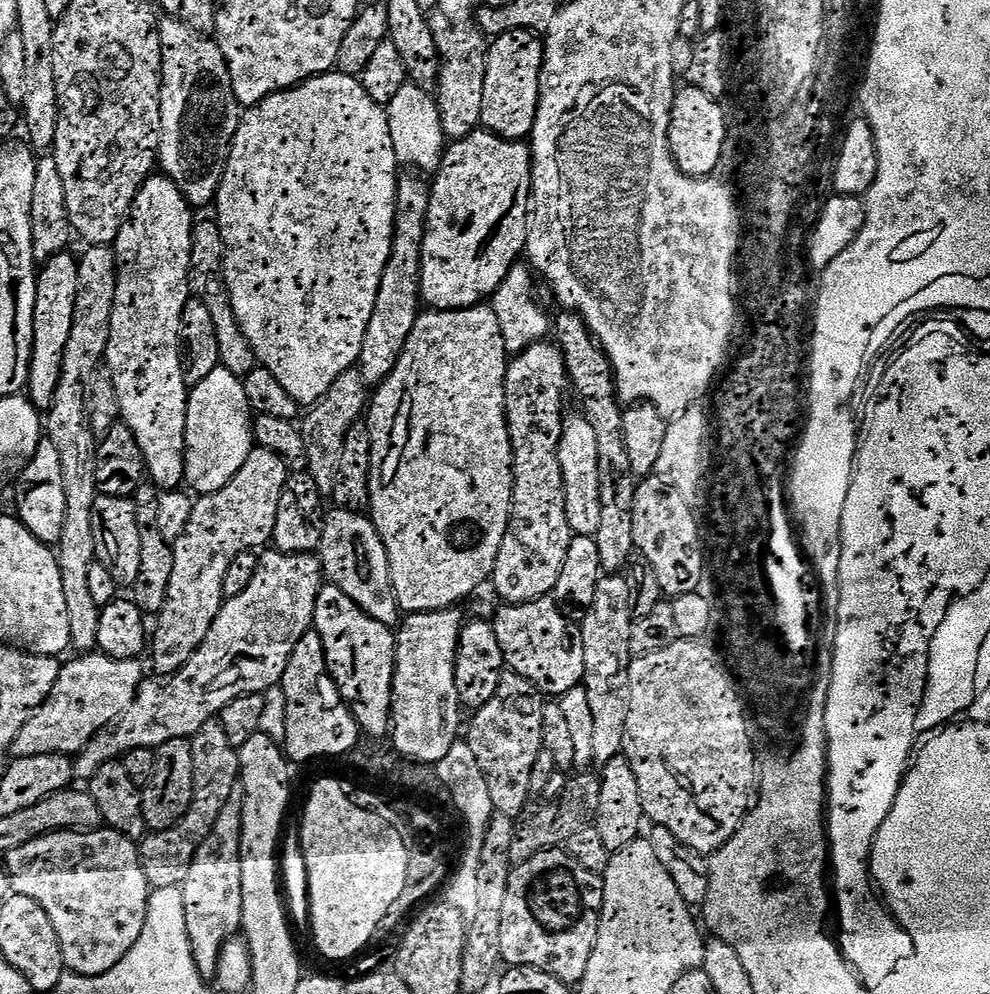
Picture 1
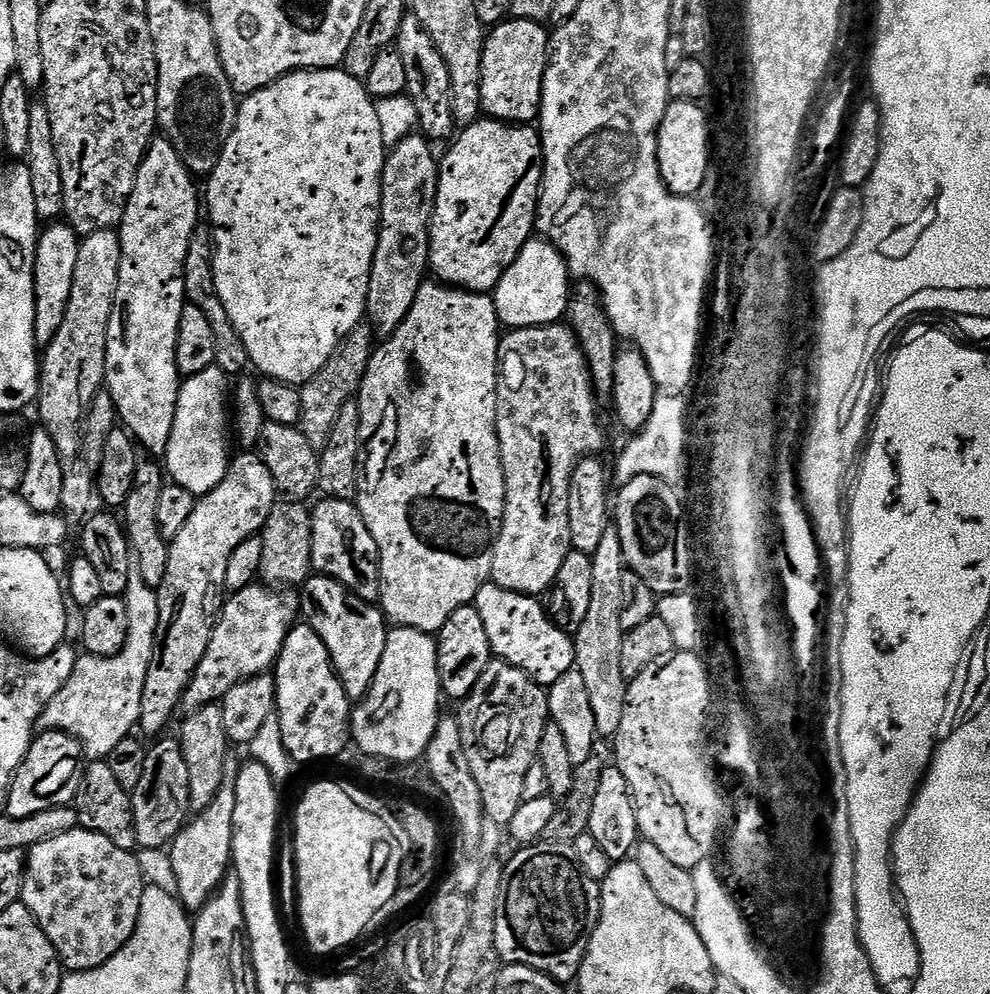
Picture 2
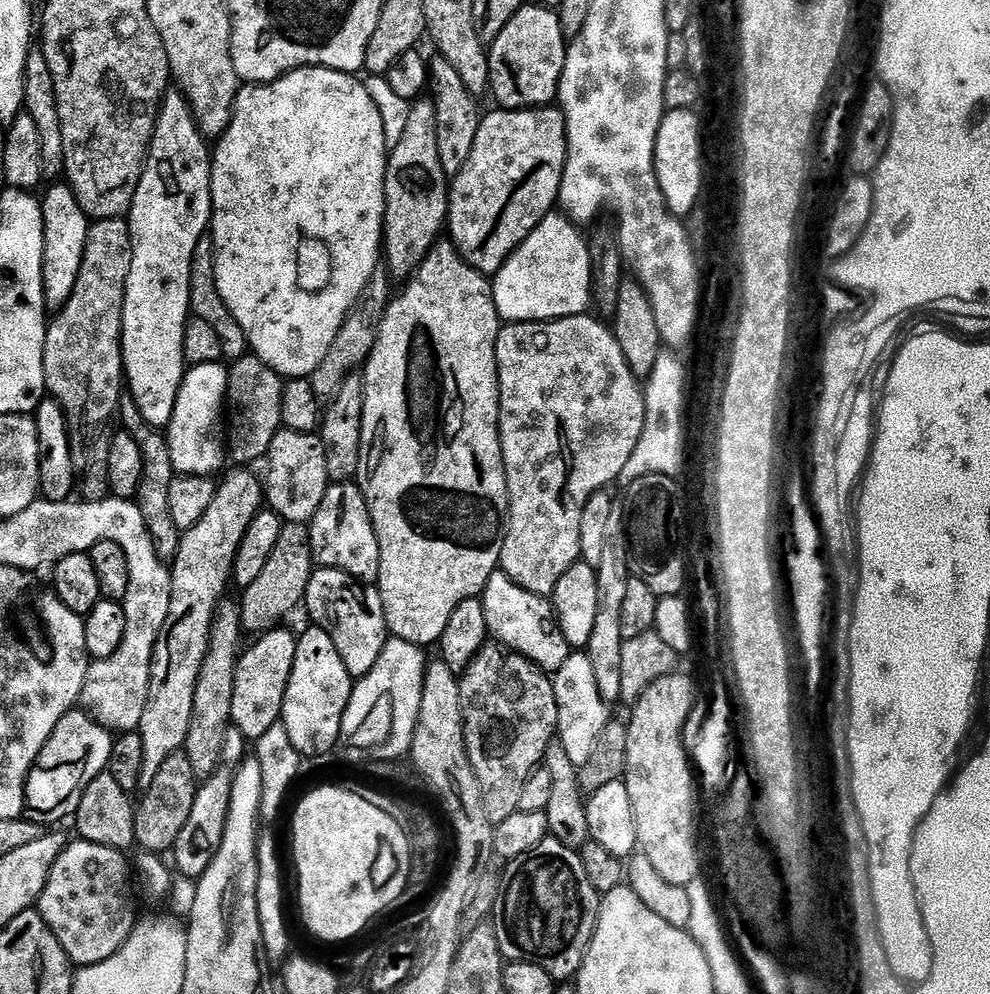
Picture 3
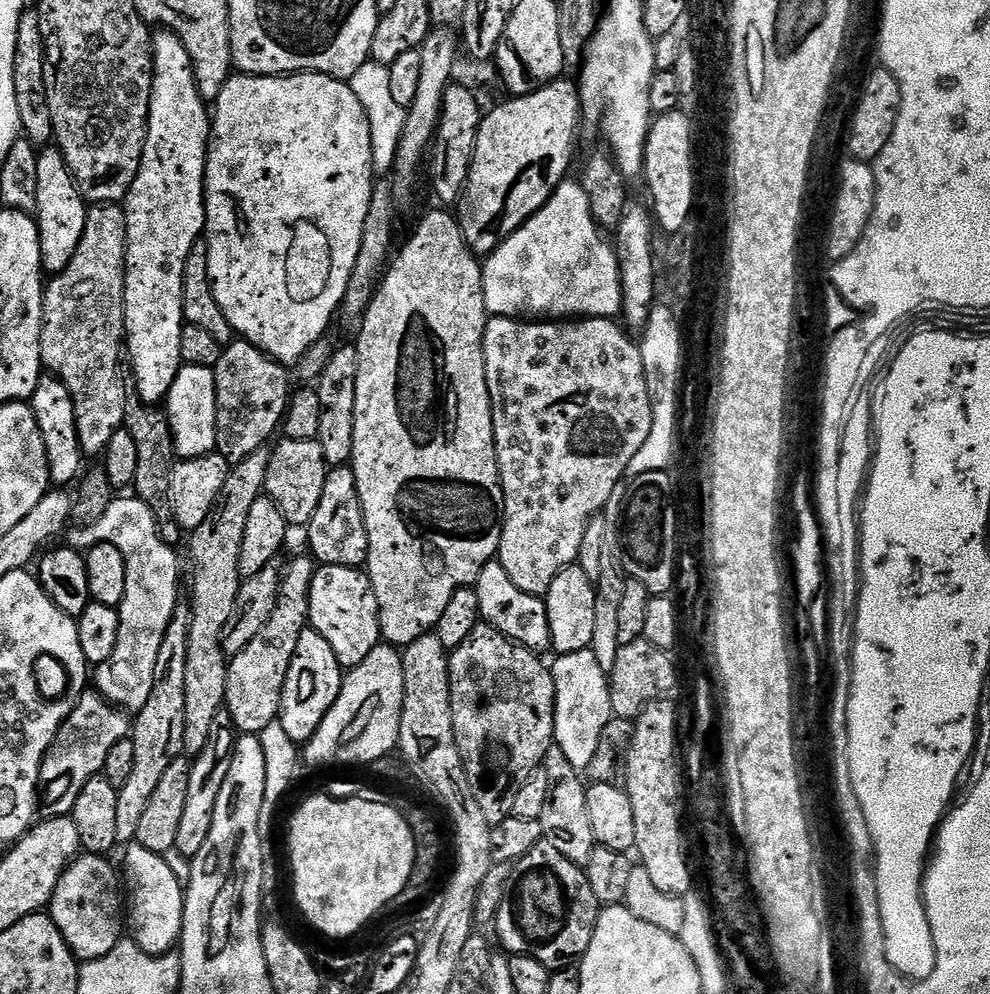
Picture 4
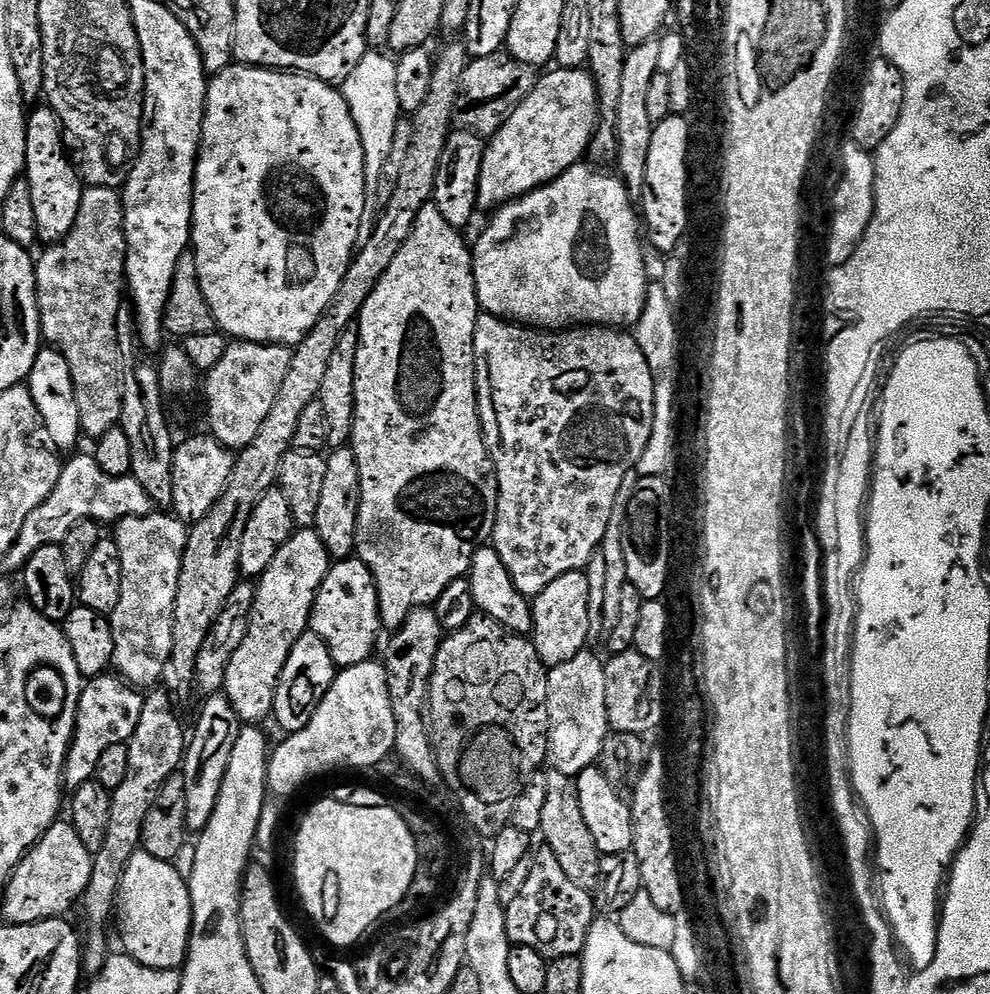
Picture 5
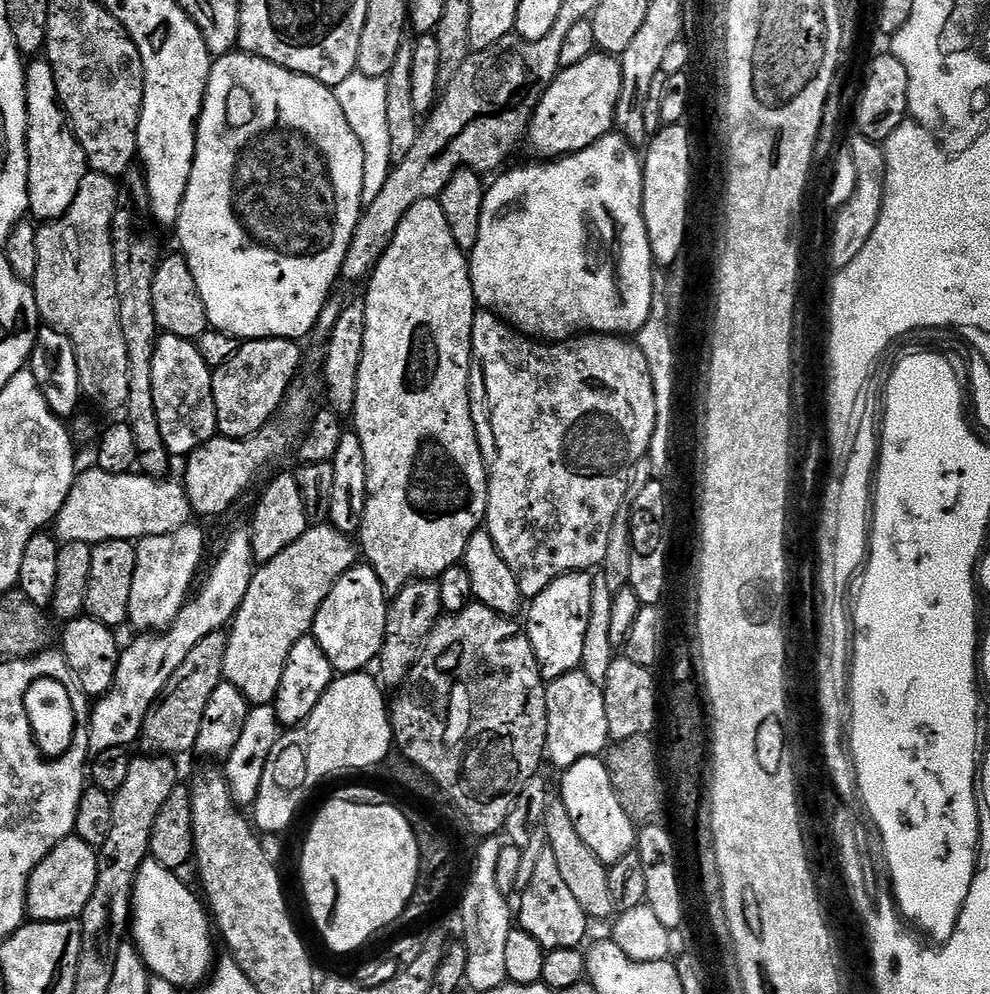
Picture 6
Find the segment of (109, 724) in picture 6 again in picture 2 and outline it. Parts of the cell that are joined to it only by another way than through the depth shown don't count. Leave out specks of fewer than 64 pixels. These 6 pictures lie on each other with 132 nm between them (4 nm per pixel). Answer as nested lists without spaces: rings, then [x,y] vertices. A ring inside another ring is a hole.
[[[40,732],[33,739],[26,758],[12,778],[12,785],[8,787],[7,815],[30,818],[30,814],[42,814],[42,810],[50,810],[54,806],[71,805],[78,794],[85,767],[84,747],[70,734]]]

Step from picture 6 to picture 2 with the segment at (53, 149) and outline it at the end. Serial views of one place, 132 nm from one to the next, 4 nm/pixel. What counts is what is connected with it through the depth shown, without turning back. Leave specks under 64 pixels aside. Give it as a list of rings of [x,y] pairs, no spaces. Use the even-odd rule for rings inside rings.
[[[52,222],[39,233],[34,262],[34,338],[37,345],[47,346],[58,326],[66,318],[66,306],[70,302],[70,290],[74,286],[74,266],[78,263],[81,237],[67,222]]]

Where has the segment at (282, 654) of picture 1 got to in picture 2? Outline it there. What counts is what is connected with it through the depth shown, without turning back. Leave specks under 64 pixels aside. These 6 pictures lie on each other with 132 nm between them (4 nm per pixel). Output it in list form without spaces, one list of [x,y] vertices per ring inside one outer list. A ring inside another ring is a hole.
[[[257,582],[241,592],[231,593],[221,607],[210,646],[184,692],[183,711],[189,714],[207,704],[215,704],[230,694],[234,686],[265,675],[280,657],[282,646],[300,615],[300,597],[292,590],[277,590]]]

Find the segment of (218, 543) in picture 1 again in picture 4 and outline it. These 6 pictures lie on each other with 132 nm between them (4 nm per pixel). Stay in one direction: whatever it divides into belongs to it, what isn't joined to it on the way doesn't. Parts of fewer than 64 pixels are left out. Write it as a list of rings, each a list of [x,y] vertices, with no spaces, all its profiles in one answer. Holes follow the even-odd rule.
[[[177,607],[172,615],[166,634],[162,638],[162,650],[158,650],[158,666],[154,666],[154,690],[142,710],[135,713],[130,728],[130,739],[134,742],[134,770],[126,786],[118,789],[118,814],[116,824],[117,841],[132,842],[136,839],[138,821],[158,786],[166,766],[174,762],[184,751],[184,711],[186,710],[186,650],[188,649],[188,621],[190,612],[187,607]]]

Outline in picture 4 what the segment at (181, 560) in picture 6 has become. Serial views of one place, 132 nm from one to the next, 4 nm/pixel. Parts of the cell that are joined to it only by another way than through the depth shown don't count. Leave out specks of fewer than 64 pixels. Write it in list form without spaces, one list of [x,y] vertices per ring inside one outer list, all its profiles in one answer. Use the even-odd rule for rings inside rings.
[[[139,498],[132,500],[113,499],[112,504],[88,528],[73,527],[72,536],[76,540],[88,540],[87,542],[99,542],[118,546],[122,558],[126,558],[126,594],[122,594],[122,602],[118,609],[120,621],[118,622],[118,646],[114,646],[114,654],[106,662],[95,665],[94,688],[109,704],[115,704],[117,708],[135,714],[146,706],[150,698],[150,690],[154,690],[154,666],[158,666],[158,650],[162,650],[162,638],[172,621],[172,615],[176,613],[180,596],[180,560],[176,557],[177,549],[160,536],[156,525],[156,519]]]

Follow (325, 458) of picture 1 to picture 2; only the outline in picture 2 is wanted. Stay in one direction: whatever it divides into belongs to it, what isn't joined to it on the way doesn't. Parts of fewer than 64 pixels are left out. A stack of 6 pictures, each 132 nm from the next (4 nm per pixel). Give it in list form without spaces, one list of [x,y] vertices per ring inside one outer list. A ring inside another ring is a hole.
[[[362,322],[340,343],[339,350],[331,356],[323,370],[312,380],[301,385],[302,418],[298,426],[305,434],[307,441],[310,442],[310,446],[316,451],[324,449],[328,443],[342,407],[345,406],[346,402],[357,397],[375,348],[375,333],[370,324]]]

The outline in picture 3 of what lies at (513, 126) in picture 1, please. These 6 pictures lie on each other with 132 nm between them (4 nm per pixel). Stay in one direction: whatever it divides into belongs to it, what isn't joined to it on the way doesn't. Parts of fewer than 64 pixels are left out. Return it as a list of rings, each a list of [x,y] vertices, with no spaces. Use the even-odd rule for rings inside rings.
[[[528,2],[519,8],[502,26],[502,34],[494,38],[488,48],[488,86],[490,96],[504,110],[513,108],[539,108],[557,99],[560,74],[568,44],[559,24],[559,14],[551,8],[541,8],[539,3]]]

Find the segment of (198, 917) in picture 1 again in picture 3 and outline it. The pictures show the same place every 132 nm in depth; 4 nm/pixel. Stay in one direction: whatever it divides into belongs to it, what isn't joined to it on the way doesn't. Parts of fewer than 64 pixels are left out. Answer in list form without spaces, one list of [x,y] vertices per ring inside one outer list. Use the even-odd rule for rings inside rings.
[[[229,727],[220,764],[214,770],[214,774],[210,778],[203,780],[199,787],[197,787],[194,806],[190,810],[190,818],[186,818],[186,826],[182,826],[182,834],[178,834],[178,842],[172,847],[170,860],[172,859],[173,861],[171,860],[171,863],[174,865],[174,868],[174,863],[176,863],[177,870],[186,879],[192,880],[191,882],[199,881],[200,876],[206,874],[206,866],[210,866],[210,862],[214,862],[214,854],[218,854],[218,846],[222,846],[222,834],[226,830],[226,814],[230,810],[230,790],[234,786],[236,772],[246,759],[244,747],[246,747],[244,735],[238,729]]]

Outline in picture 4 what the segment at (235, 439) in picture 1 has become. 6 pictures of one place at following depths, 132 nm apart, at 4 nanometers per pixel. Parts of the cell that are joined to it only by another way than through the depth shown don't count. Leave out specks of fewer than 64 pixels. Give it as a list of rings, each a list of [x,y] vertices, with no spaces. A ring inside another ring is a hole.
[[[184,364],[170,386],[166,401],[168,424],[172,428],[172,446],[181,460],[208,456],[216,451],[216,374],[206,366]]]

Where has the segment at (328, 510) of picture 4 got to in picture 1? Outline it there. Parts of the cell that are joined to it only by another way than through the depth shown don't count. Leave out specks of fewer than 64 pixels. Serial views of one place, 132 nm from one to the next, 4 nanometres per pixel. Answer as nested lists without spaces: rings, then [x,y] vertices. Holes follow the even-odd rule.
[[[345,508],[329,511],[324,517],[318,555],[327,583],[338,586],[338,590],[342,590],[350,602],[387,628],[395,629],[401,623],[402,613],[396,597],[392,595],[386,546],[367,515],[348,512]]]

